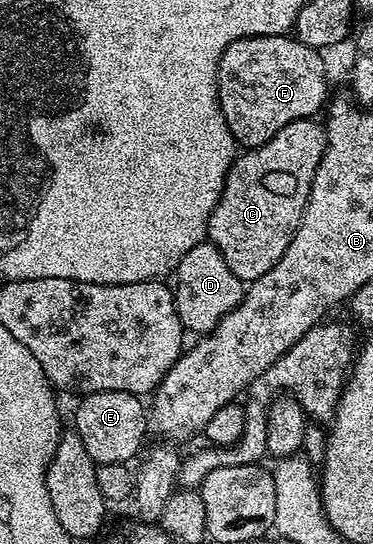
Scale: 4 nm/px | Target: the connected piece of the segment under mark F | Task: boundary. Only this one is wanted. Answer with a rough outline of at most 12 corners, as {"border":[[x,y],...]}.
{"border":[[300,39],[233,41],[219,104],[259,147],[318,116],[329,72]]}

